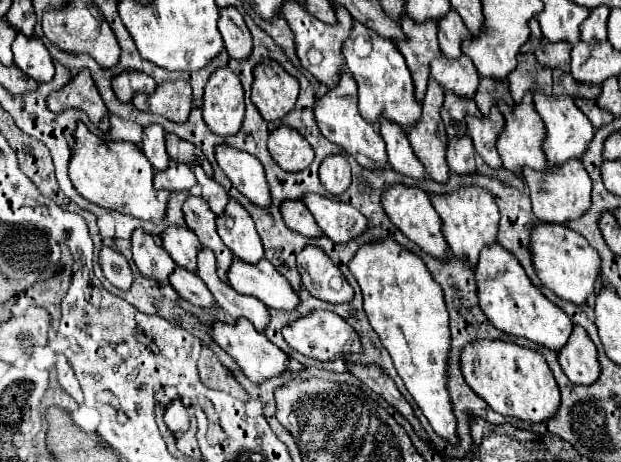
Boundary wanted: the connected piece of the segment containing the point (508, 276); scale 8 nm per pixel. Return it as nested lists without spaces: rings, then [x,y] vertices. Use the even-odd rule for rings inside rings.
[[[499,243],[491,245],[489,249],[483,249],[479,265],[475,267],[475,281],[477,281],[479,305],[487,315],[487,319],[499,331],[513,337],[523,337],[555,353],[559,353],[567,345],[573,331],[573,323],[569,321],[569,317],[529,281],[519,261]]]

